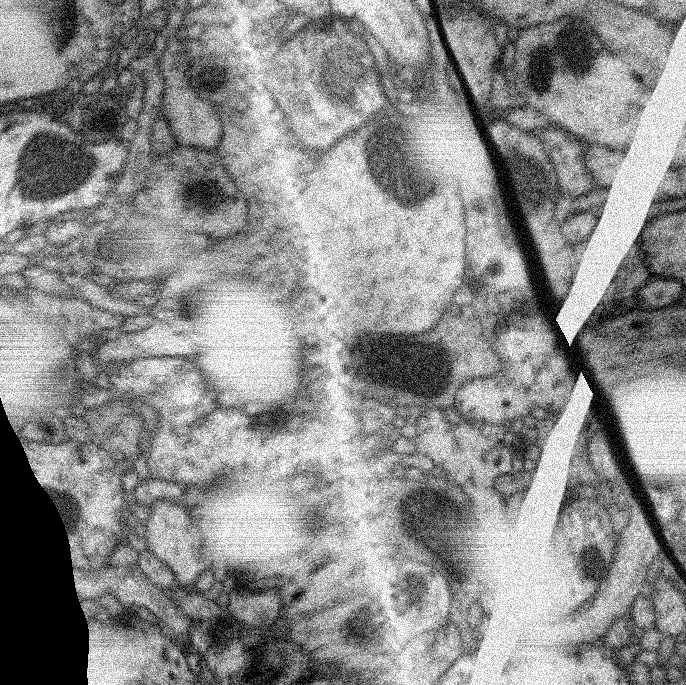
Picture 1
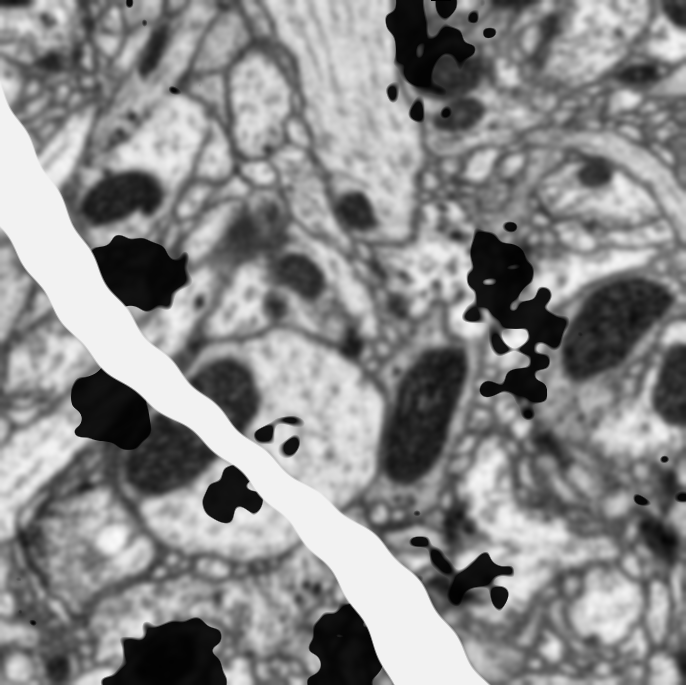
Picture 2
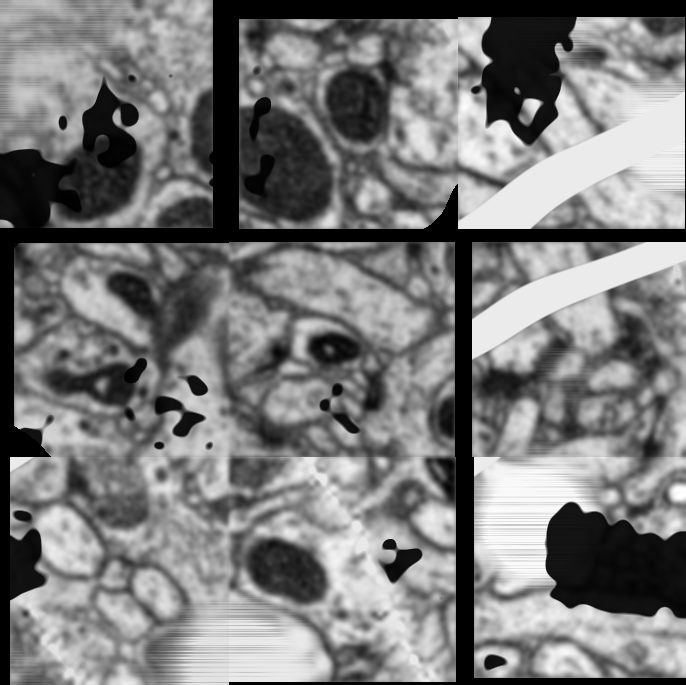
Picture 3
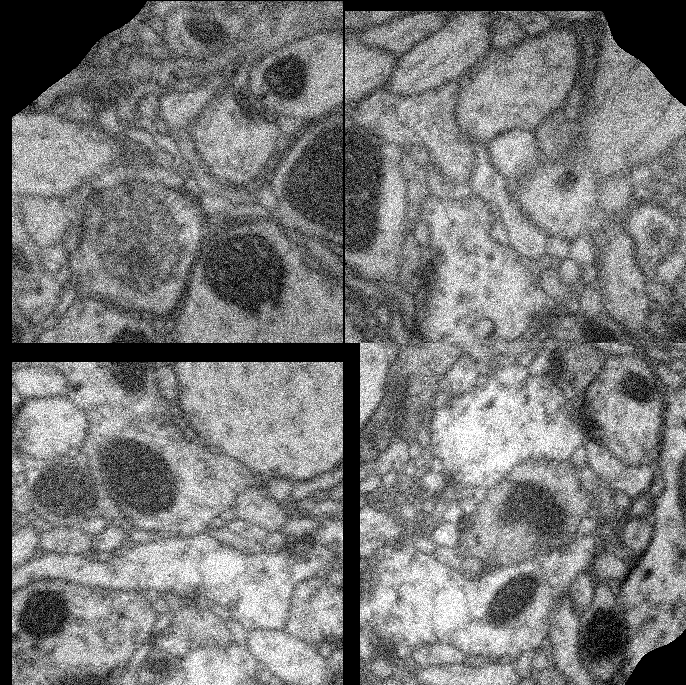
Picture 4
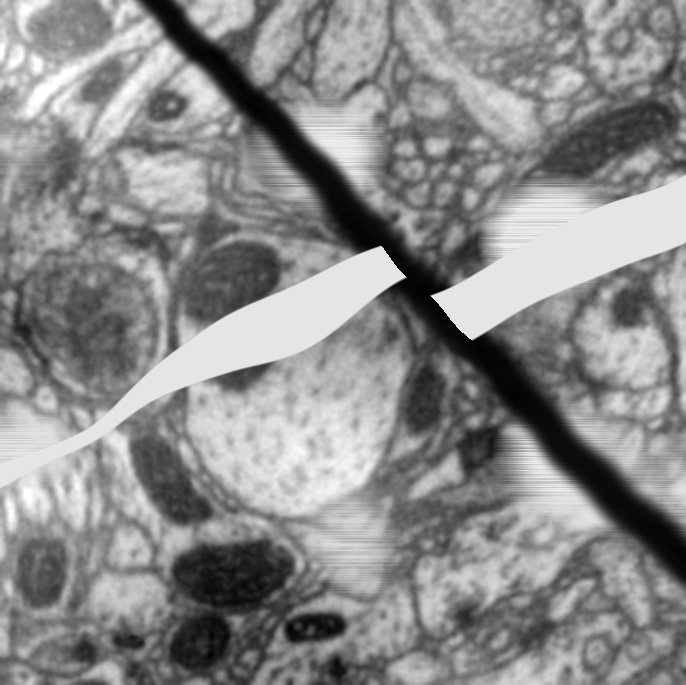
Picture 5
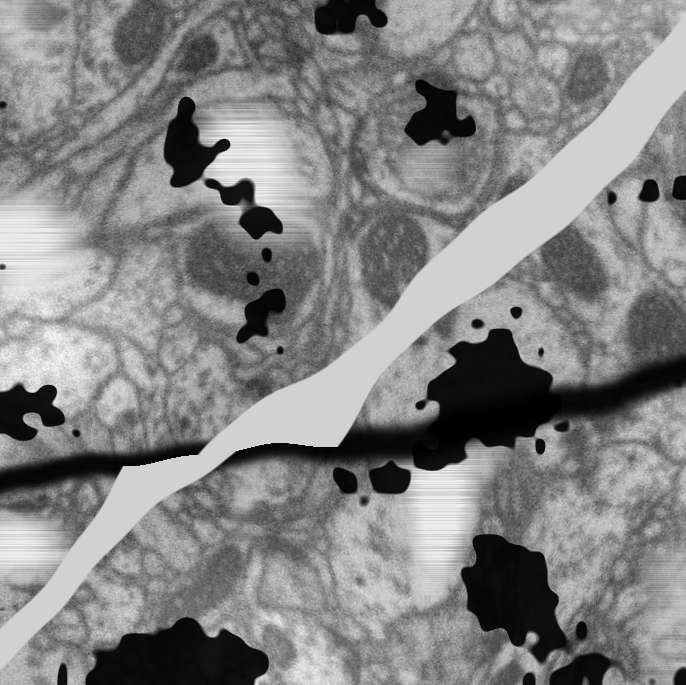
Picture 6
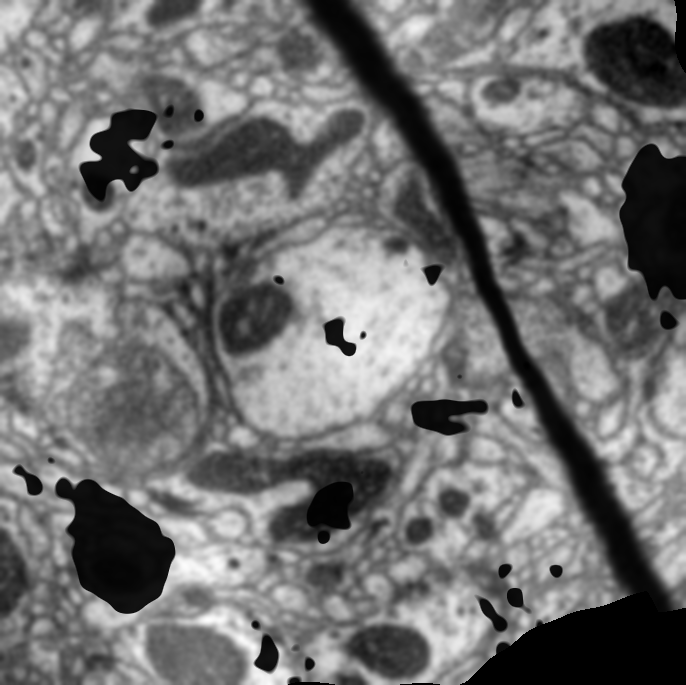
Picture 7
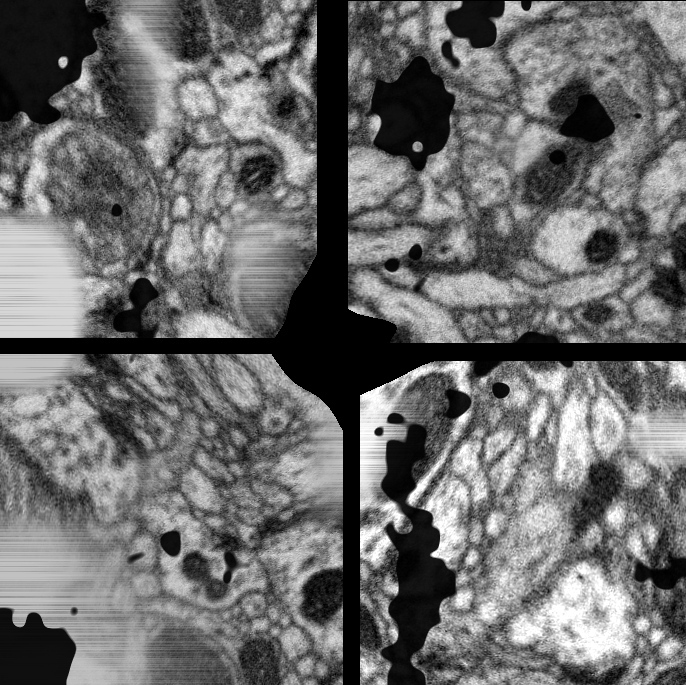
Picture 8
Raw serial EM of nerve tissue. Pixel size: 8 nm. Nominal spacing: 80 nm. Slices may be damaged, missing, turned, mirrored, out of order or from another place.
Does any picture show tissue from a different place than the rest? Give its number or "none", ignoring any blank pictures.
3

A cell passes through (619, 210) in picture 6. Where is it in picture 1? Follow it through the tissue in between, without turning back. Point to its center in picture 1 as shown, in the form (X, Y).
(193, 121)

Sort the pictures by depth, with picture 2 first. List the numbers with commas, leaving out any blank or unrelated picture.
2, 1, 4, 6, 5, 8, 7

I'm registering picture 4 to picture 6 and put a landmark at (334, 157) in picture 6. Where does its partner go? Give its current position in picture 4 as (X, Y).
(209, 175)

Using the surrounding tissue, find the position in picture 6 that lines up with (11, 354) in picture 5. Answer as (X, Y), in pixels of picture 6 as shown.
(461, 63)

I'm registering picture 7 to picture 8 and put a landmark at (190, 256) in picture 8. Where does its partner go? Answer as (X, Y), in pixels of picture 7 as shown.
(50, 493)

